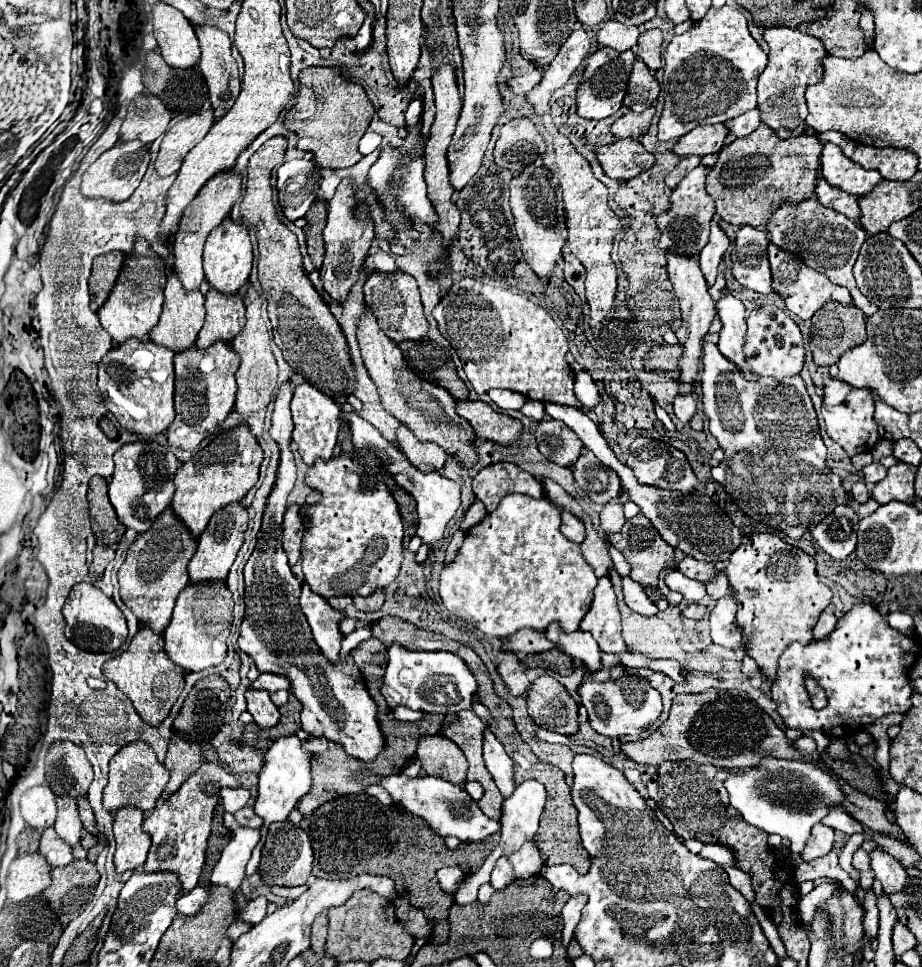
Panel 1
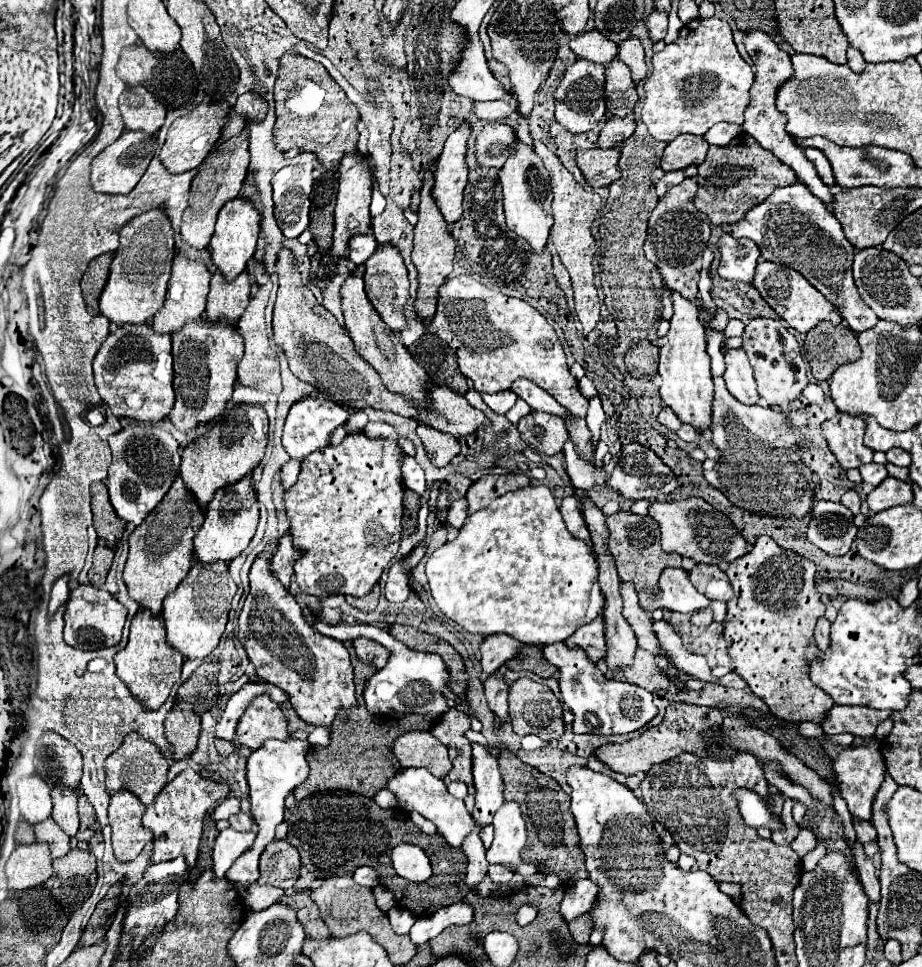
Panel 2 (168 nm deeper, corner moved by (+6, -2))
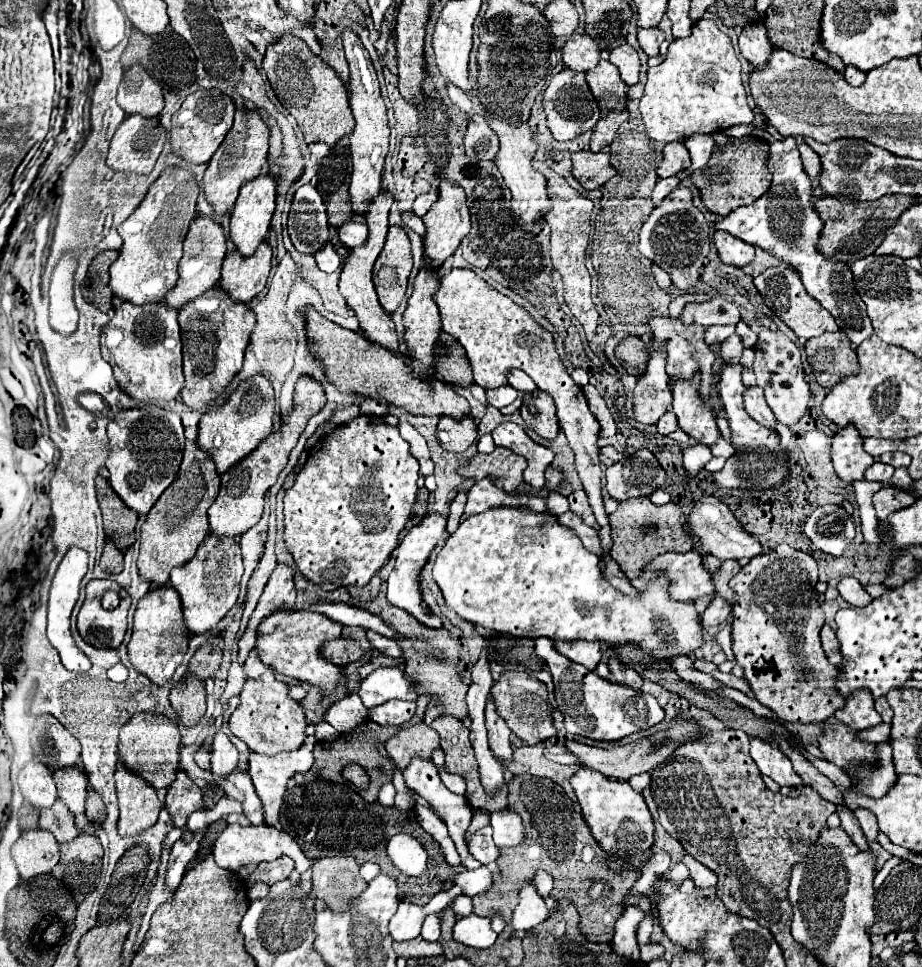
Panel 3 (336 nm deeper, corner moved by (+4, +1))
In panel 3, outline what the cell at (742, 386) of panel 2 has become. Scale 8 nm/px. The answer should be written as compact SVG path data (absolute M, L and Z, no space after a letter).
M747 388L743 400L745 400L745 410L747 410L747 414L749 414L755 422L763 424L763 426L769 428L769 430L775 430L777 420L775 420L775 416L773 416L771 408L767 406L761 388Z

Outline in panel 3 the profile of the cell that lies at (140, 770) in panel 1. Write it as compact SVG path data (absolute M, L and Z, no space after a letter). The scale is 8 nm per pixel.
M137 712L131 720L121 728L119 740L119 760L125 762L131 772L145 778L153 788L165 788L175 780L175 772L179 770L179 744L181 732L175 720L169 720L163 714L155 712Z

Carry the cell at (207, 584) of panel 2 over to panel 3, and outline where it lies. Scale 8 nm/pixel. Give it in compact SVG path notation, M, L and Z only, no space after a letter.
M207 536L197 554L183 566L171 570L171 586L179 592L183 602L185 622L191 634L209 632L237 602L239 584L243 576L243 556L239 542L219 540L219 536Z

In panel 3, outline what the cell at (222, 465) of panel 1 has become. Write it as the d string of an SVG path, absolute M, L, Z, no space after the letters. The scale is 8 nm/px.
M255 374L247 380L243 380L227 398L223 406L211 408L203 414L199 422L199 436L197 444L209 452L217 464L219 474L227 472L233 464L237 464L241 458L251 452L259 440L263 440L273 426L273 416L275 416L275 394L273 394L273 384L263 376Z

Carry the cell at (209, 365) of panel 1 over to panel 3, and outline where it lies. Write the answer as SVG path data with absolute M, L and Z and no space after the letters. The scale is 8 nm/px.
M215 286L197 300L187 302L179 310L179 324L185 372L181 400L193 410L201 410L209 406L241 370L243 354L249 344L249 336L255 328L255 314L249 310L247 304L231 300L219 286Z

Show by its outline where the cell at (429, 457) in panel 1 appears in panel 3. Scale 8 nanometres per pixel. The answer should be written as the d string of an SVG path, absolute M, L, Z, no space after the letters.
M443 416L437 426L437 438L445 450L465 452L477 440L477 424L471 416L465 416L463 420Z

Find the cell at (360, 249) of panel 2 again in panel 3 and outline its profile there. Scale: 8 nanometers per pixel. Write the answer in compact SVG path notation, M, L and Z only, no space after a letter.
M347 220L347 224L339 226L339 240L347 248L355 248L355 246L365 244L365 240L367 240L367 224L359 222L359 220Z

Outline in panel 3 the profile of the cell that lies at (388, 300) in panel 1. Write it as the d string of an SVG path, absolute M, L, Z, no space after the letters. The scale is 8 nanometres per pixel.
M391 226L387 242L373 266L373 282L385 312L395 312L405 296L407 278L411 274L409 238L401 226Z

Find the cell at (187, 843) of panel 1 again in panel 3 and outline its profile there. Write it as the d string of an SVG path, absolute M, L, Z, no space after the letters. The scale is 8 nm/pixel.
M177 772L175 782L167 790L165 808L171 812L175 826L183 828L187 816L203 808L203 792L185 772Z

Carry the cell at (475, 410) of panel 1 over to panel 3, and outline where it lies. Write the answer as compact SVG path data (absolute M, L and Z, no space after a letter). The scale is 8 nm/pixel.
M307 308L307 328L309 328L309 336L313 338L311 344L313 352L325 364L327 378L341 392L355 392L361 398L367 396L383 398L393 406L413 412L415 416L451 416L455 420L461 420L469 414L469 402L457 396L447 384L439 380L427 384L425 380L415 378L409 370L407 358L397 358L393 352L373 346L361 334L345 330L325 320L313 308Z

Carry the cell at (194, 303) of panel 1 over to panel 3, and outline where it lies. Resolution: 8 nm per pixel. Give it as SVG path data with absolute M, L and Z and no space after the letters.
M197 216L189 226L189 232L187 232L187 238L183 244L183 258L179 264L179 280L177 280L175 288L171 288L171 292L167 292L167 296L165 296L167 306L181 308L185 302L195 300L203 292L213 288L219 282L225 252L227 252L227 236L223 232L223 226L215 220L211 220L209 216Z

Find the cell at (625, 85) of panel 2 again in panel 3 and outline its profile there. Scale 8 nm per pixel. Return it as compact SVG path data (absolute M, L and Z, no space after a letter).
M601 60L593 70L587 70L585 76L601 112L625 110L627 84L619 78L617 68L609 60Z

